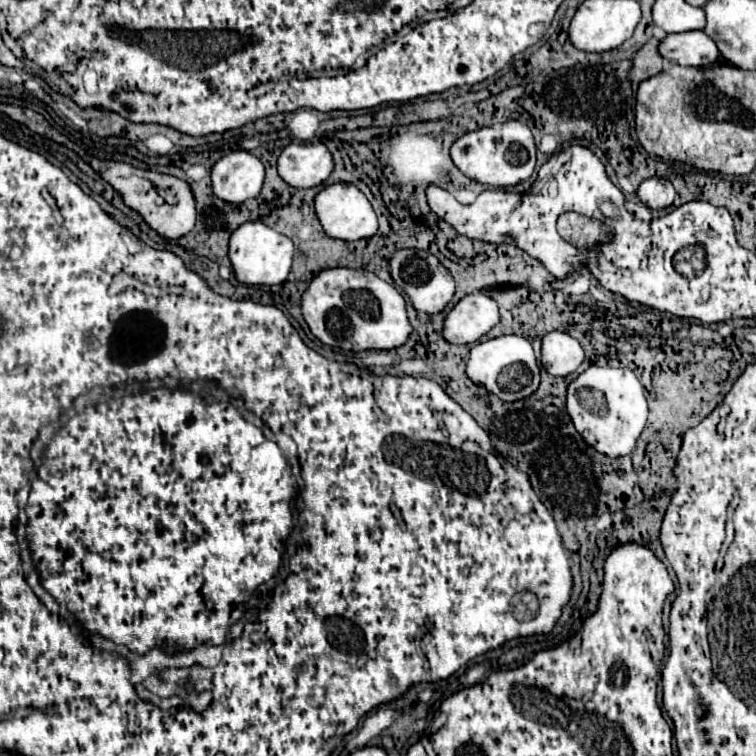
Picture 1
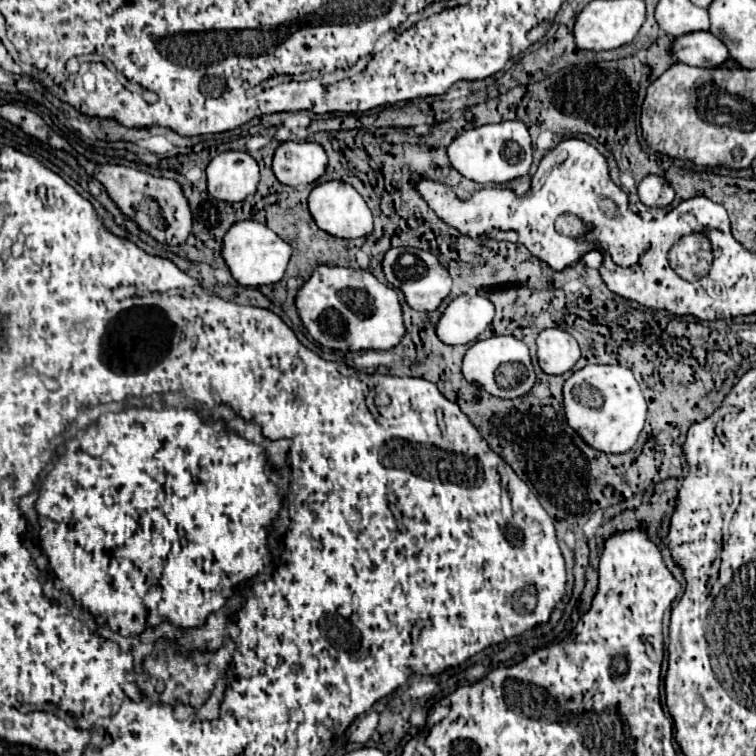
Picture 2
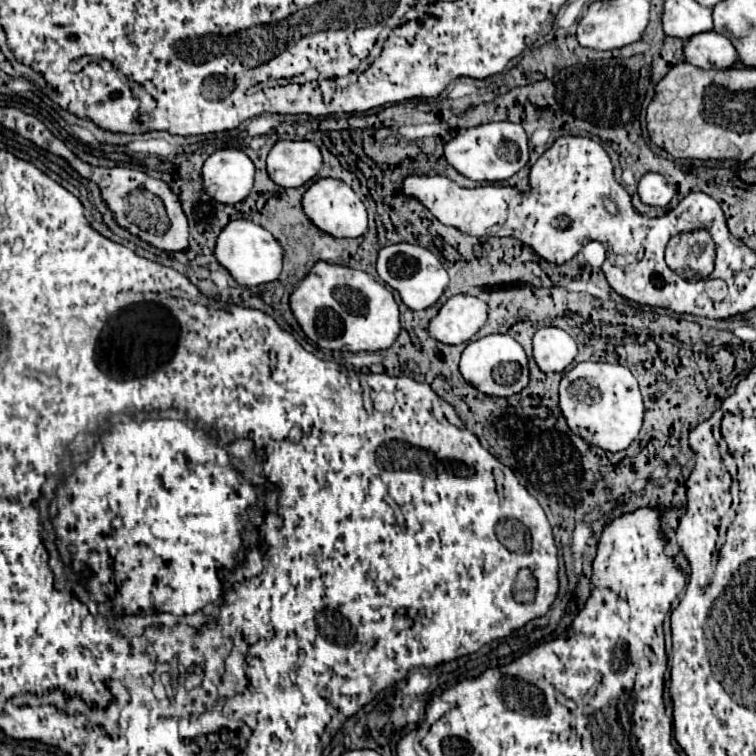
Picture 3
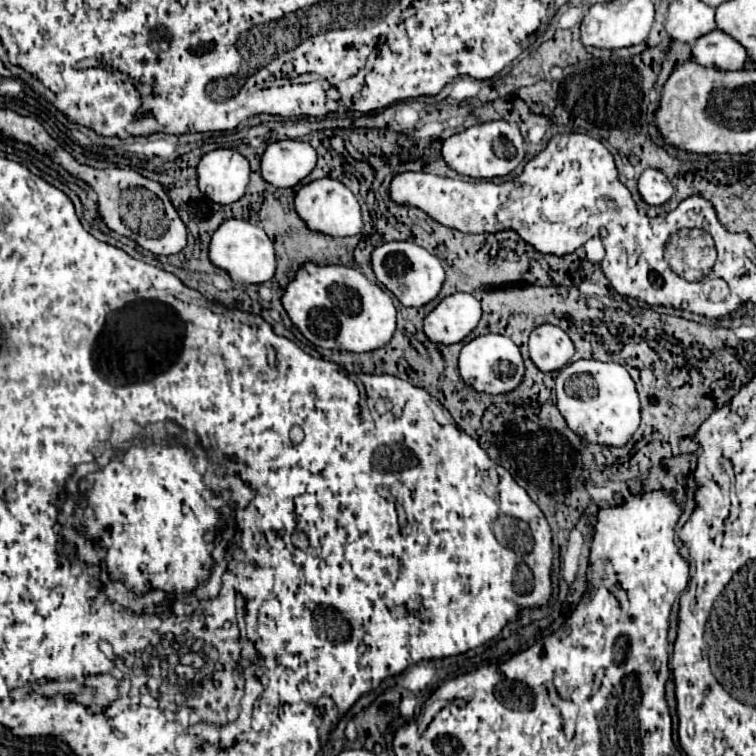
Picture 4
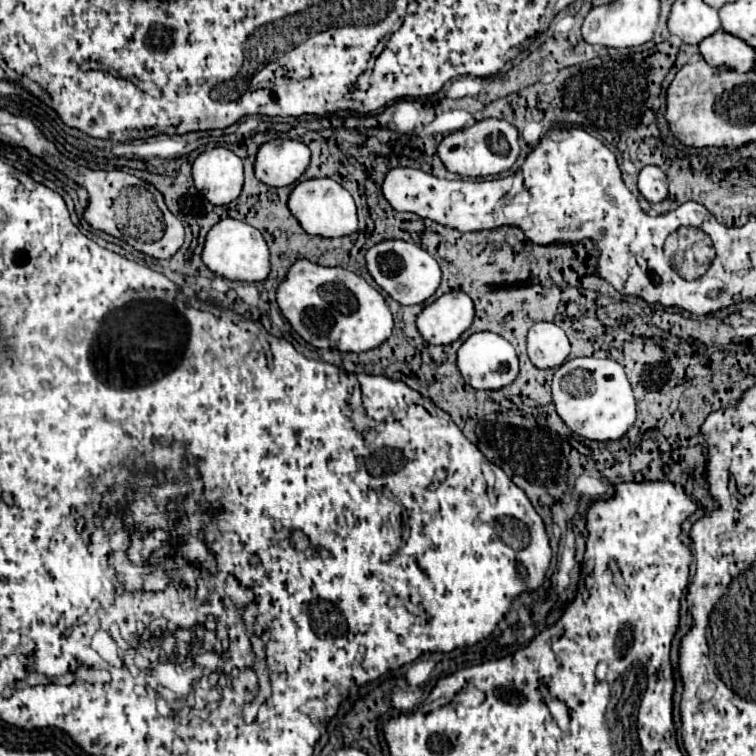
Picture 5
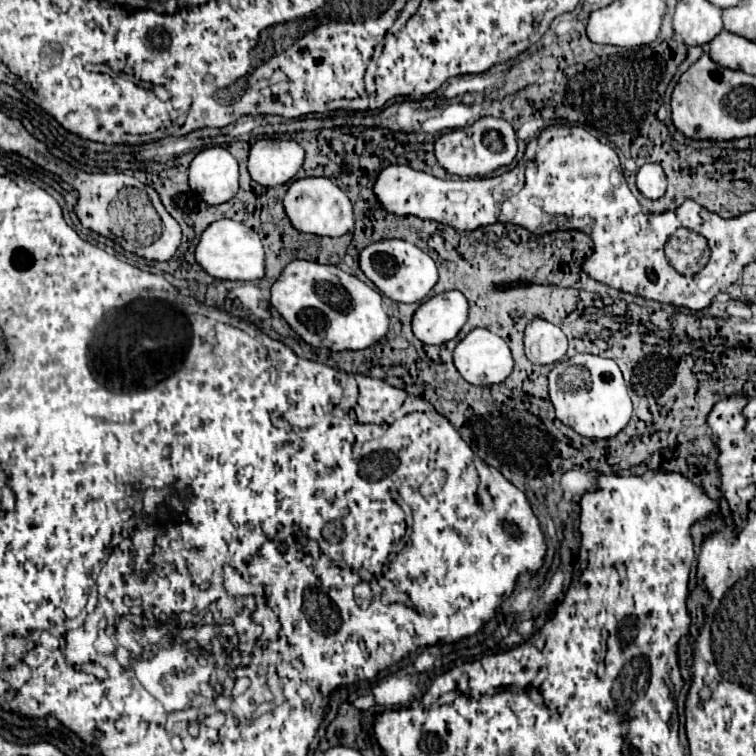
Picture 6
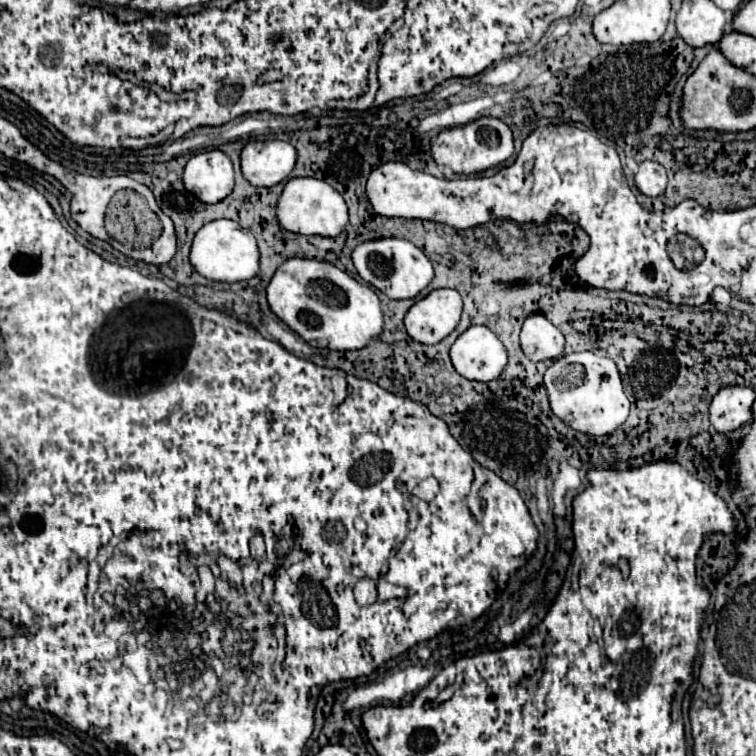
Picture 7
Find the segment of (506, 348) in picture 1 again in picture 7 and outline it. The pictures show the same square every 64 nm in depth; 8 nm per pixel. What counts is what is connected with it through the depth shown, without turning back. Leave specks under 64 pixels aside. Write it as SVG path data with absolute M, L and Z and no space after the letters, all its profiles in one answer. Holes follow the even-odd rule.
M486 326L466 328L450 348L450 358L456 372L468 380L496 380L508 358L502 342Z

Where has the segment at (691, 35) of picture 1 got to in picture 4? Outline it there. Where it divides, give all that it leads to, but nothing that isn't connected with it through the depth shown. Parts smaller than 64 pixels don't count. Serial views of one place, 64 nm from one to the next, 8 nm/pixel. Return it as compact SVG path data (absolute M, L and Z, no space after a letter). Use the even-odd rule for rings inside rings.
M722 30L698 38L692 46L692 56L702 66L718 70L744 70L744 64L748 62L746 48Z

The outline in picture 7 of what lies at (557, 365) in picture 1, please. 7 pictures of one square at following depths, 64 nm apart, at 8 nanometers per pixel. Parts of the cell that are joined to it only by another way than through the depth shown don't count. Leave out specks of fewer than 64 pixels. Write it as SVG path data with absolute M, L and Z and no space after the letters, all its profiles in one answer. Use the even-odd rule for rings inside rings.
M530 314L522 324L520 346L532 362L554 360L562 356L564 336L544 314Z

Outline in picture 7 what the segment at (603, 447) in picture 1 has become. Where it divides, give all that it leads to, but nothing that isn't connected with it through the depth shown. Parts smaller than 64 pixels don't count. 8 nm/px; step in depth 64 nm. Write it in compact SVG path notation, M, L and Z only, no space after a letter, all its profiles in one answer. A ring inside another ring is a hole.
M592 352L560 356L544 372L544 386L552 412L578 432L590 436L612 434L628 418L630 402L622 390L618 368L610 358L602 358Z

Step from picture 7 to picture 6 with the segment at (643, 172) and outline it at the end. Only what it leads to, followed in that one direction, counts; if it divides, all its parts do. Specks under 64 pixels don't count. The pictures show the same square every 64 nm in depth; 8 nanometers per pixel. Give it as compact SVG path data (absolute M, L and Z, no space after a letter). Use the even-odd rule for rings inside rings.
M644 164L636 174L636 186L646 198L660 198L666 192L666 174L660 164Z

